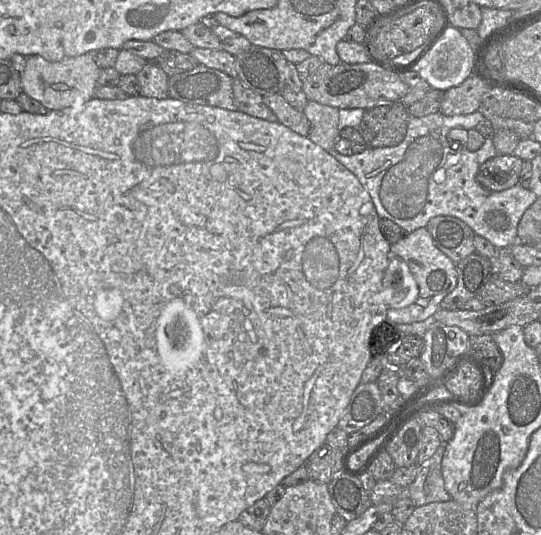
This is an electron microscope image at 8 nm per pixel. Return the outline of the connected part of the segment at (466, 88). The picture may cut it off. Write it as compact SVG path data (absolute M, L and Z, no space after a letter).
M475 76L444 92L440 113L445 116L467 115L478 111L482 96L488 91L484 82Z

